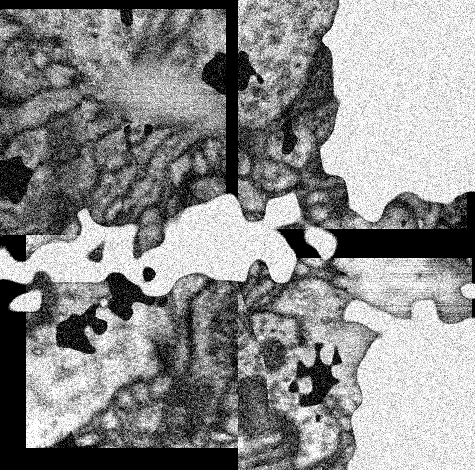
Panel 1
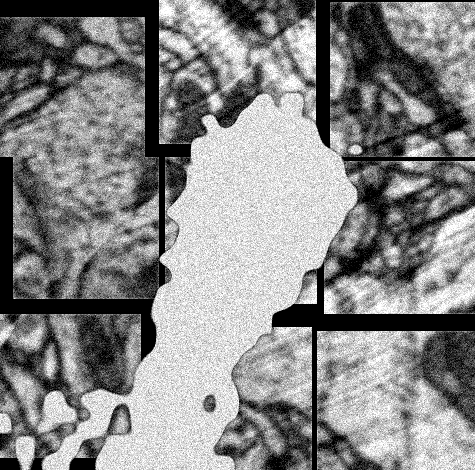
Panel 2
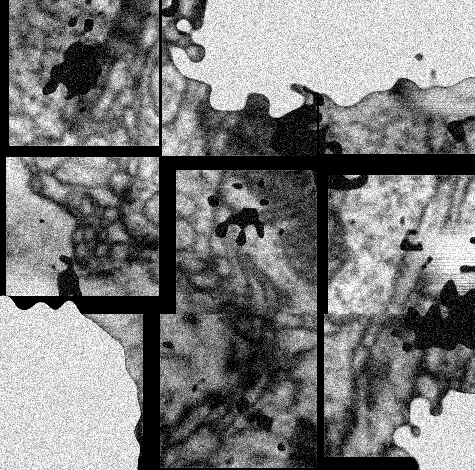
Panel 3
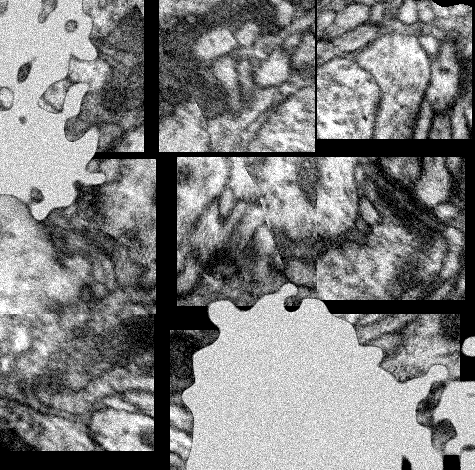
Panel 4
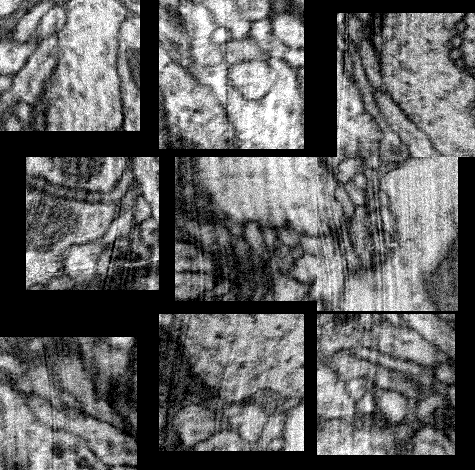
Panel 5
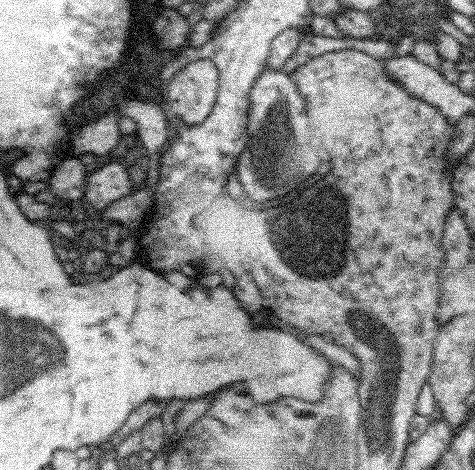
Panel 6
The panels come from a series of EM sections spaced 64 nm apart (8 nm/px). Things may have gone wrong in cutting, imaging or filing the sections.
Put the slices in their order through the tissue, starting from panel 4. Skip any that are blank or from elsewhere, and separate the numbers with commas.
4, 1, 5, 3, 2, 6

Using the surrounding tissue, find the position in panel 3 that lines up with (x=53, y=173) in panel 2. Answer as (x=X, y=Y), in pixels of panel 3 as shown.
(x=409, y=207)

